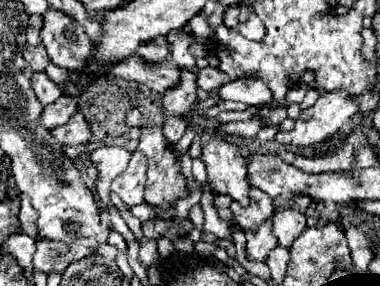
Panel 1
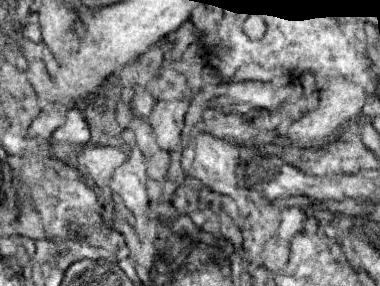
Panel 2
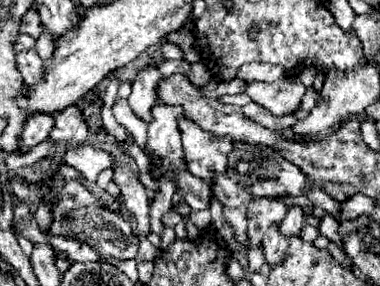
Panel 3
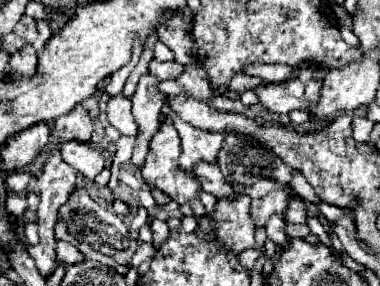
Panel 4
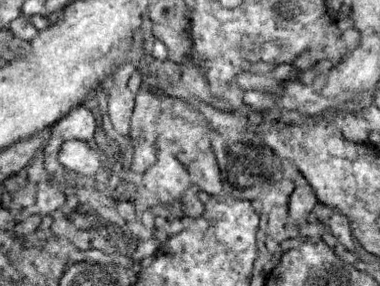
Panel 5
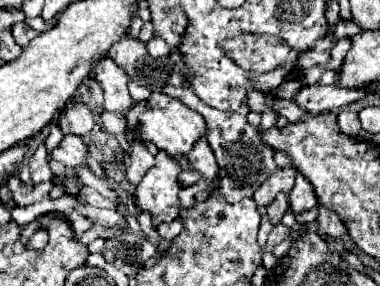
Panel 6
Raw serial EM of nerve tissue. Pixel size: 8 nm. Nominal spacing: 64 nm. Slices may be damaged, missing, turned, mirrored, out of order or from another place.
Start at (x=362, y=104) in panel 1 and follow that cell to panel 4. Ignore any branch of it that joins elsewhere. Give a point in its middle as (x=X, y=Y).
(x=376, y=114)

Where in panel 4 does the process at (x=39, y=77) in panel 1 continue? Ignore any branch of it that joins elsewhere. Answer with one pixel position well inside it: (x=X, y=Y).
(x=25, y=63)

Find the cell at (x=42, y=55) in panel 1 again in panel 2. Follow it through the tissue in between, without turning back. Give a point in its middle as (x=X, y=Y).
(x=33, y=52)

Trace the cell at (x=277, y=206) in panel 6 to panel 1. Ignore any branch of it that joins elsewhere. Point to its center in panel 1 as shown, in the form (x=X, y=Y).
(x=278, y=262)

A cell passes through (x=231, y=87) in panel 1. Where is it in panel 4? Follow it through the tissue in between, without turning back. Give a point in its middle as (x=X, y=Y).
(x=280, y=99)

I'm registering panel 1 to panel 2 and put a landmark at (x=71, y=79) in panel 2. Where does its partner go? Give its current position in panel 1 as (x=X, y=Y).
(x=72, y=80)

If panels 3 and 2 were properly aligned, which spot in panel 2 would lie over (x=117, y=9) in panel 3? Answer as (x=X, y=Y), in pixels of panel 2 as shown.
(x=116, y=9)

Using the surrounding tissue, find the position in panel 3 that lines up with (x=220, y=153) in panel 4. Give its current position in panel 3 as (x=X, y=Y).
(x=221, y=151)

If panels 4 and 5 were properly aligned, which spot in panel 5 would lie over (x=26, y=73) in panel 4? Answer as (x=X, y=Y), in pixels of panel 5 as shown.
(x=27, y=73)

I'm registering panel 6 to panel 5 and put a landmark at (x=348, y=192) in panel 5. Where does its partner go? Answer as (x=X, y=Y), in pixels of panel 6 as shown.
(x=345, y=190)

